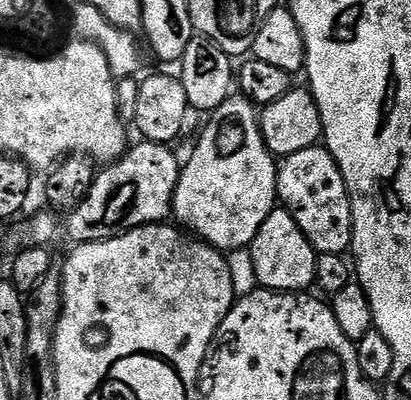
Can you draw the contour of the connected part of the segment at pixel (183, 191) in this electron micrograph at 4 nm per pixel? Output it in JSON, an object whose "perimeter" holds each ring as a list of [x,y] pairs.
{"perimeter":[[[233,96],[207,115],[208,123],[188,162],[183,163],[172,201],[175,221],[221,252],[251,247],[266,216],[277,209],[277,159],[268,151],[260,131],[257,107],[243,96]]]}

